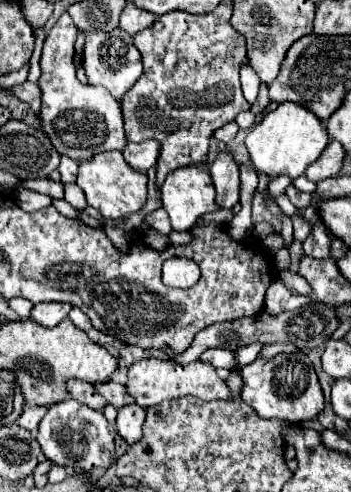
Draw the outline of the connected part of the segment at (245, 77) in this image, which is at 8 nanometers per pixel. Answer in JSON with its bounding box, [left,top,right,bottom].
[241,63,259,103]

